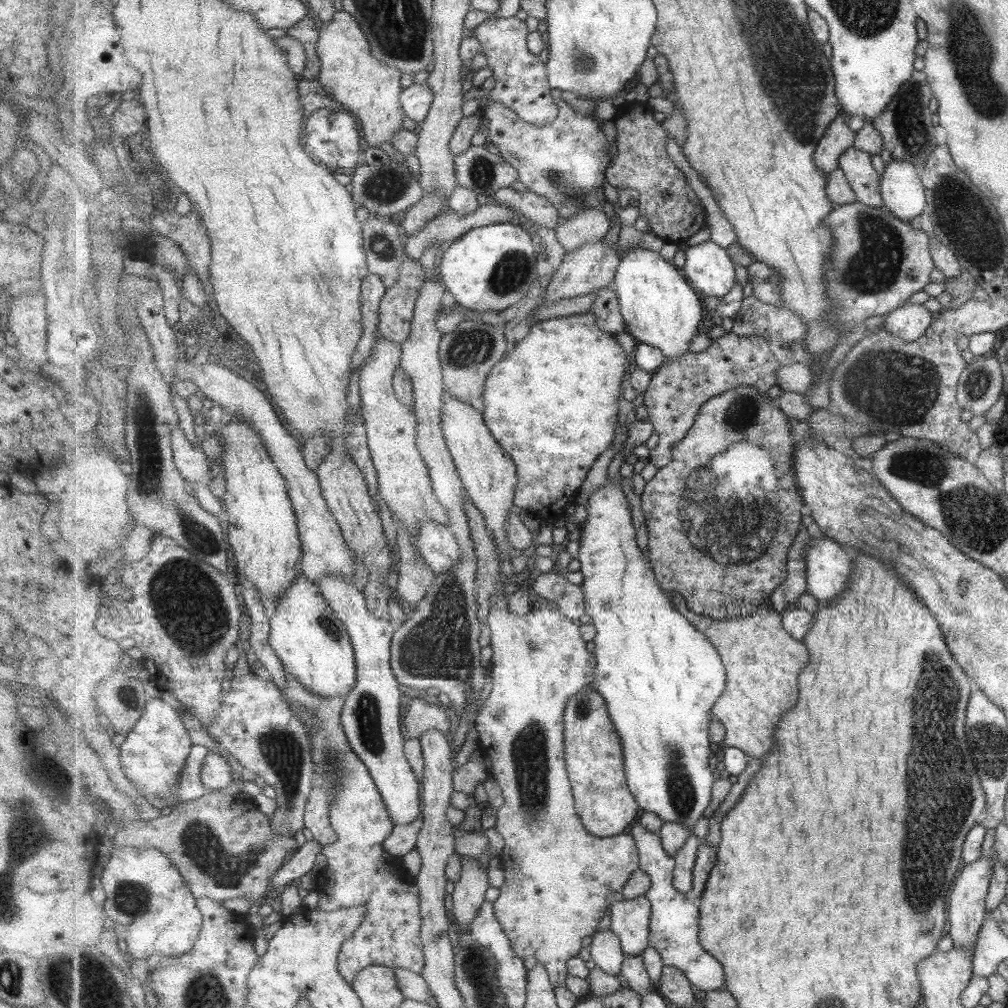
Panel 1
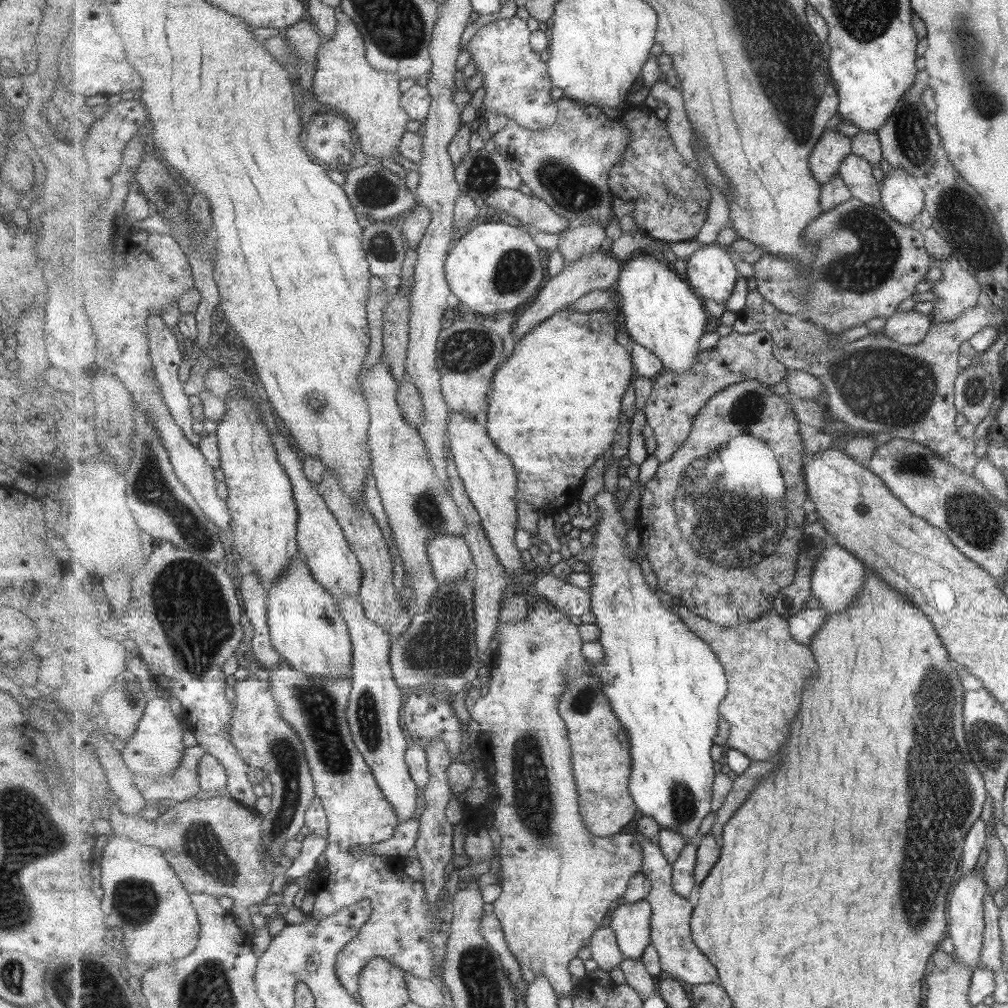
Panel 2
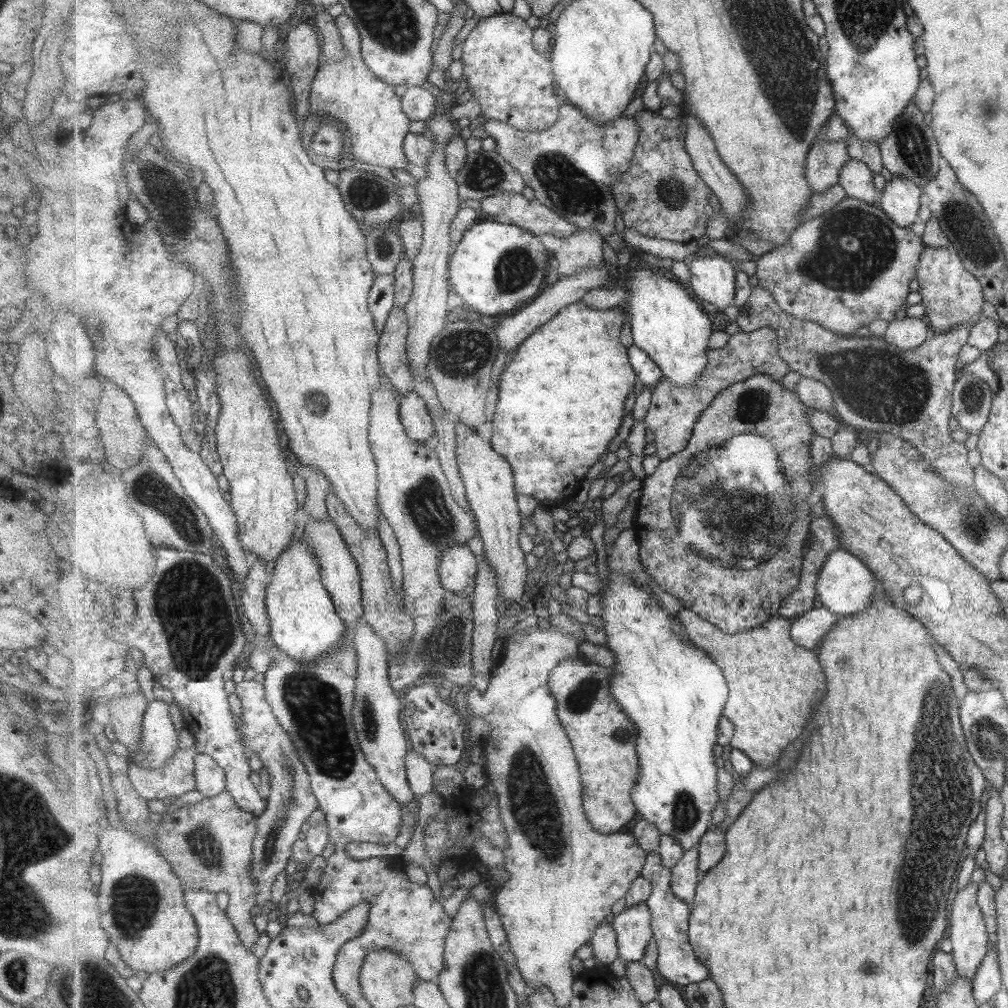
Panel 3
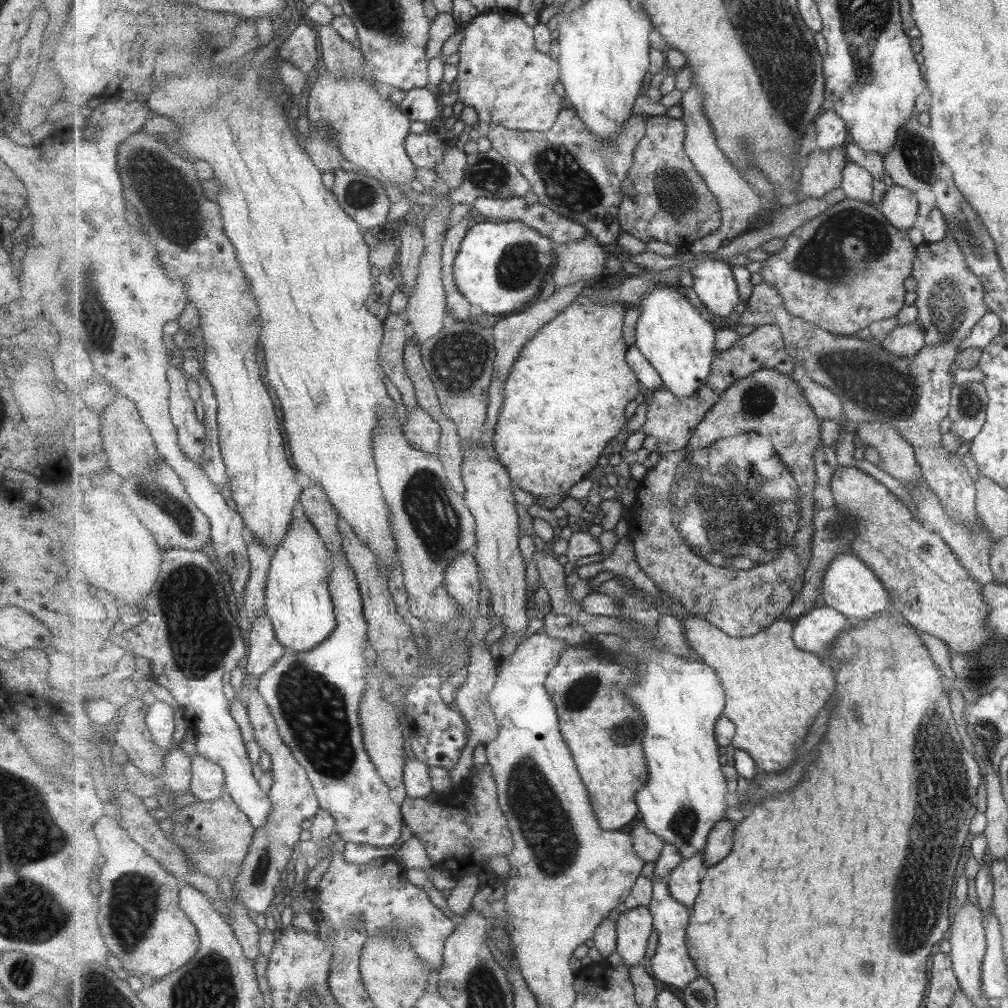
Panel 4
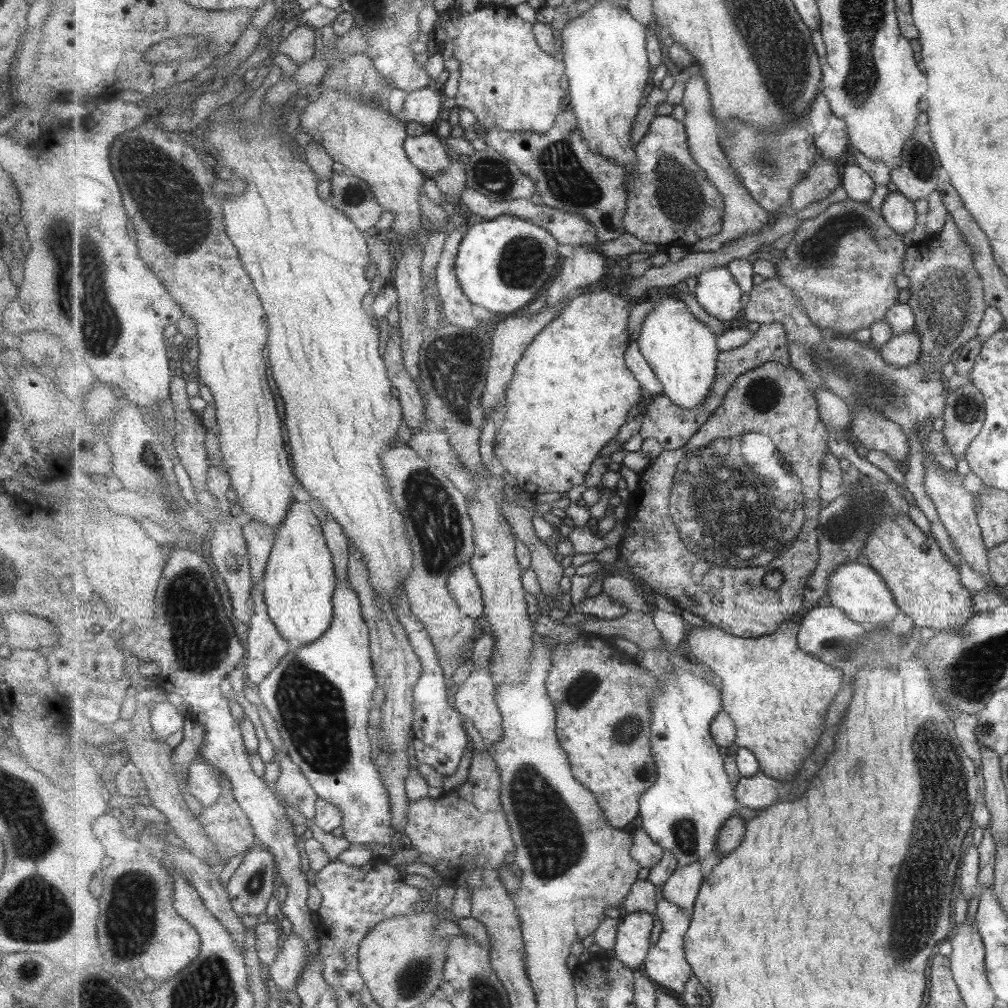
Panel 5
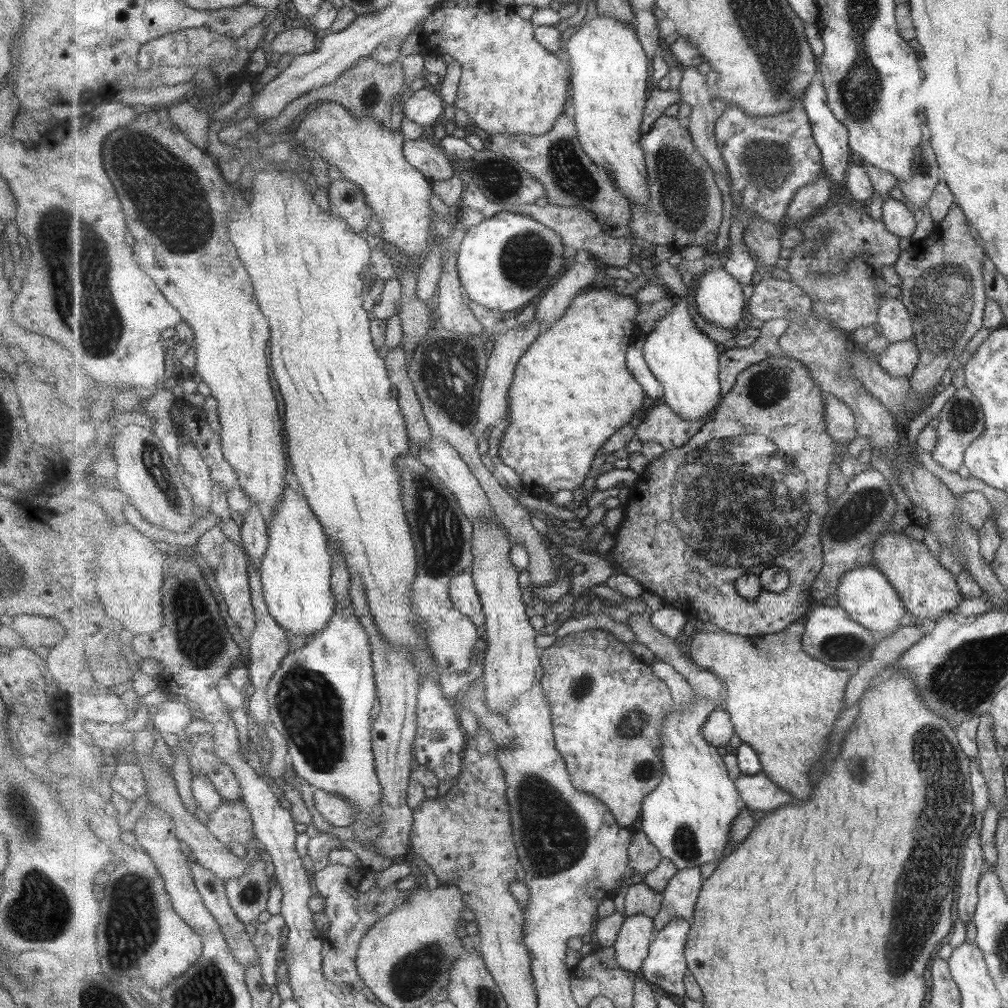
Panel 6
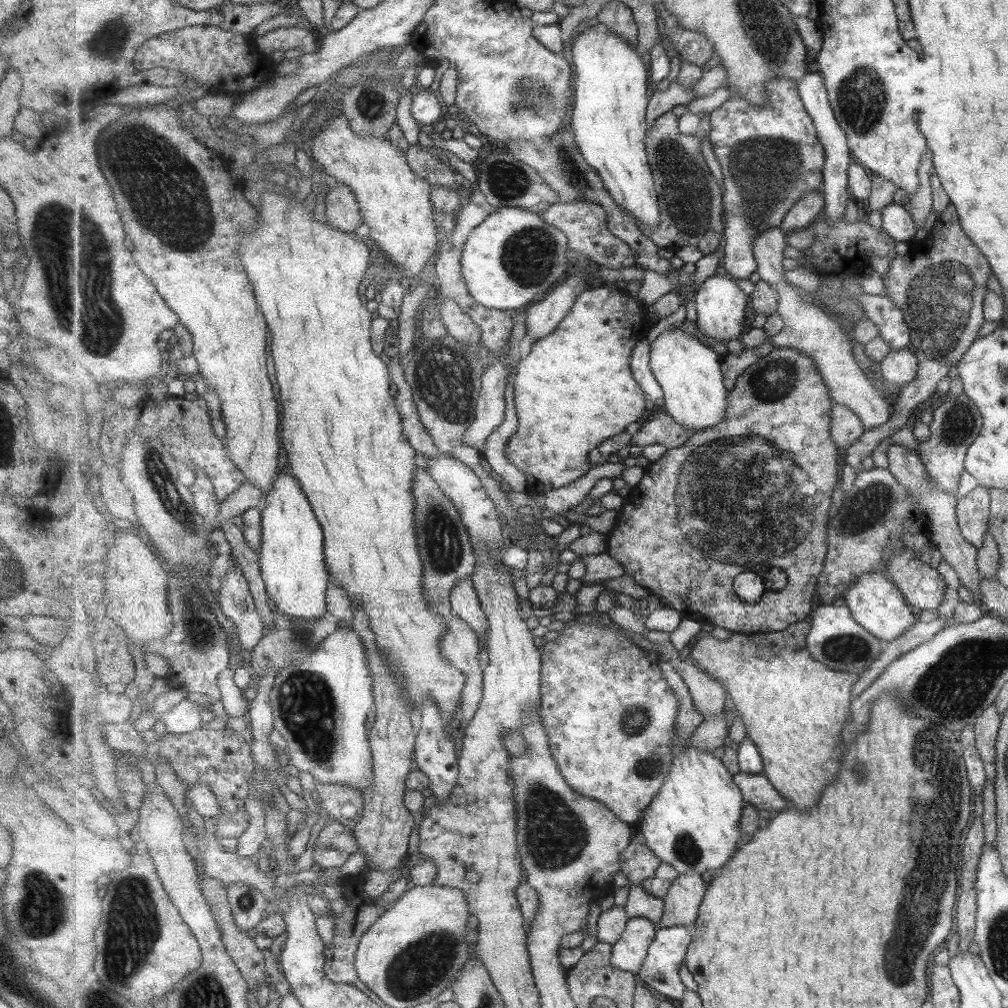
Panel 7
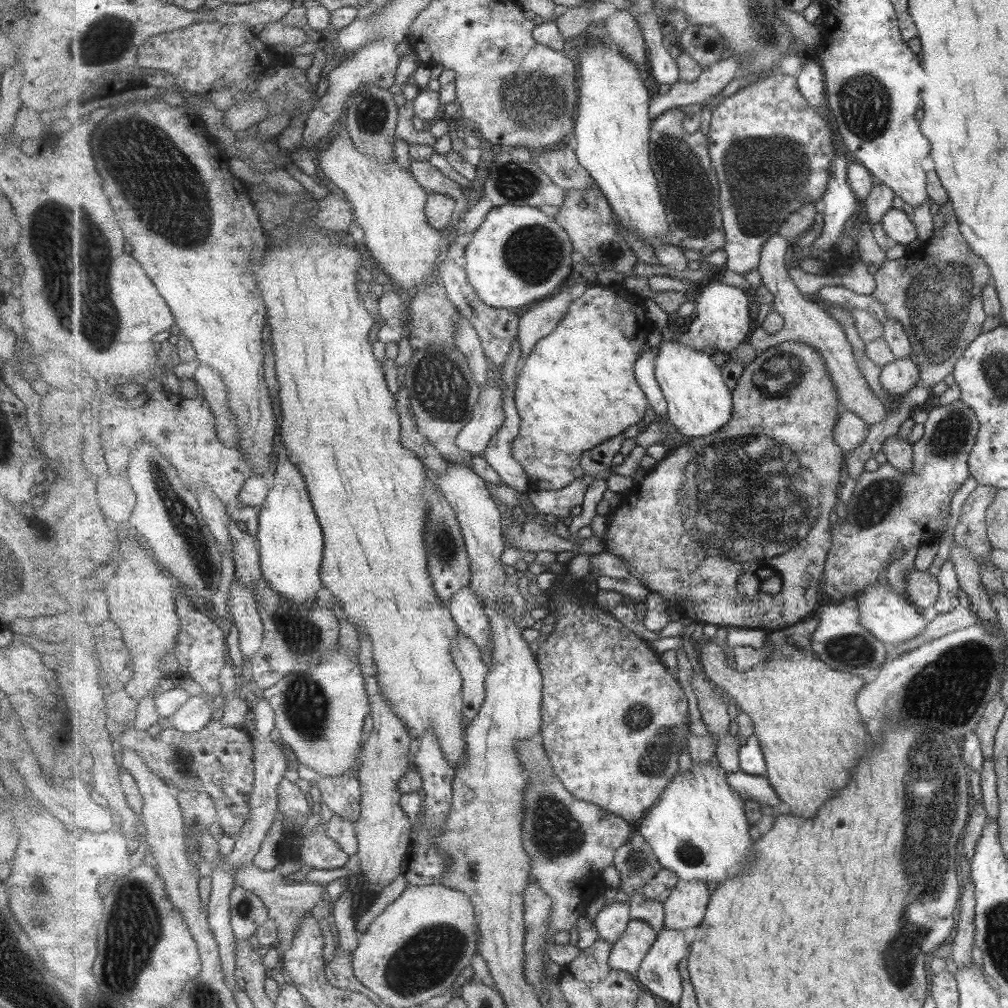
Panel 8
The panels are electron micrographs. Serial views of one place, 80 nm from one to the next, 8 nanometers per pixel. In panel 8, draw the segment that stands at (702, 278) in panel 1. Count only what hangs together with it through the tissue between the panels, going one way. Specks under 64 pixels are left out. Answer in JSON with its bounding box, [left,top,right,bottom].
[677,281,753,354]

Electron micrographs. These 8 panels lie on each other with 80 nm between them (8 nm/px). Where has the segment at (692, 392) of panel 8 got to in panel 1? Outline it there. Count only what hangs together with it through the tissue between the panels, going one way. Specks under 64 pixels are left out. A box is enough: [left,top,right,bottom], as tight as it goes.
[613,246,705,360]

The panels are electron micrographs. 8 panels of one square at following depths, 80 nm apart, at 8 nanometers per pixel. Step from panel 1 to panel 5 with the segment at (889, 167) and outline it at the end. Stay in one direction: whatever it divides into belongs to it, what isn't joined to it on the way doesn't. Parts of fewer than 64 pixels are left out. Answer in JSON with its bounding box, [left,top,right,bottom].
[880,191,915,234]

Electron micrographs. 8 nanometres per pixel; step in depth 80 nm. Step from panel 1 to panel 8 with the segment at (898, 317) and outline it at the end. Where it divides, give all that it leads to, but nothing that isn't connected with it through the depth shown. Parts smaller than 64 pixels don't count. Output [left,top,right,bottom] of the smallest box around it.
[878,357,920,400]

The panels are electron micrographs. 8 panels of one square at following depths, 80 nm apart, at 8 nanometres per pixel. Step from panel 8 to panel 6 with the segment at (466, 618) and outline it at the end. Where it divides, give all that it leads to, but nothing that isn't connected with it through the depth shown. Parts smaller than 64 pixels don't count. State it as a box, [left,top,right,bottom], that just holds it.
[450,571,487,626]

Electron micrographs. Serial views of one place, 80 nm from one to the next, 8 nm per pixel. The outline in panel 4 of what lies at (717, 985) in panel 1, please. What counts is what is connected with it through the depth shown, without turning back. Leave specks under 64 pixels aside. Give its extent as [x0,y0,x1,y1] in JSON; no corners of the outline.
[641,862,699,993]

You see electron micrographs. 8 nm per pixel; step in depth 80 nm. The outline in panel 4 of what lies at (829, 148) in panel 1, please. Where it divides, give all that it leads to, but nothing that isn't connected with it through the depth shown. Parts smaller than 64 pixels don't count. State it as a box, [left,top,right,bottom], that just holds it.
[796,145,847,202]

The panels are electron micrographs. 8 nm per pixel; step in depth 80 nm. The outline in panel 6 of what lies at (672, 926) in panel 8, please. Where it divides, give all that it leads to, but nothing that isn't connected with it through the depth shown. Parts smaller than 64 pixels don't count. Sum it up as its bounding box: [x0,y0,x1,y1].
[654,868,705,934]

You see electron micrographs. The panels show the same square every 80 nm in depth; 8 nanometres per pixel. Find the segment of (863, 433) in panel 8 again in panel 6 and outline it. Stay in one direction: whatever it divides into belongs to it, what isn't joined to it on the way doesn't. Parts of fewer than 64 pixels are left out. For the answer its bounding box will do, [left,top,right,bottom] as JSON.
[825,394,857,445]

